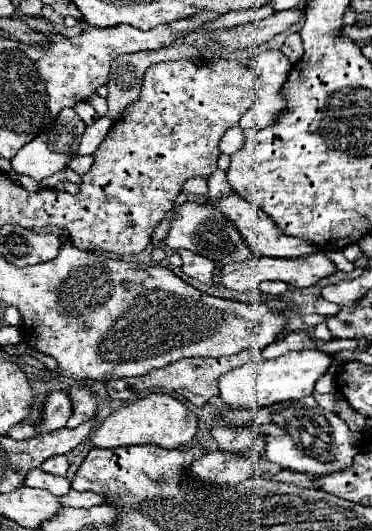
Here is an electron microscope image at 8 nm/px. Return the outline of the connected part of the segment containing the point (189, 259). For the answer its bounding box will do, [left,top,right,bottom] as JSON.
[179,249,215,285]

